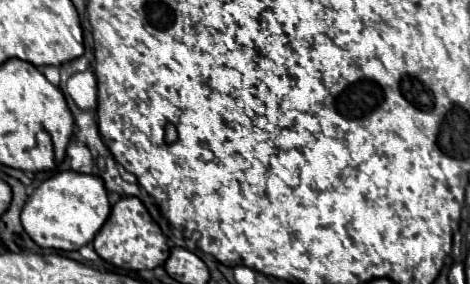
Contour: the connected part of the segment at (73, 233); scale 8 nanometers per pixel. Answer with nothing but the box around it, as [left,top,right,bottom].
[21,170,111,252]

